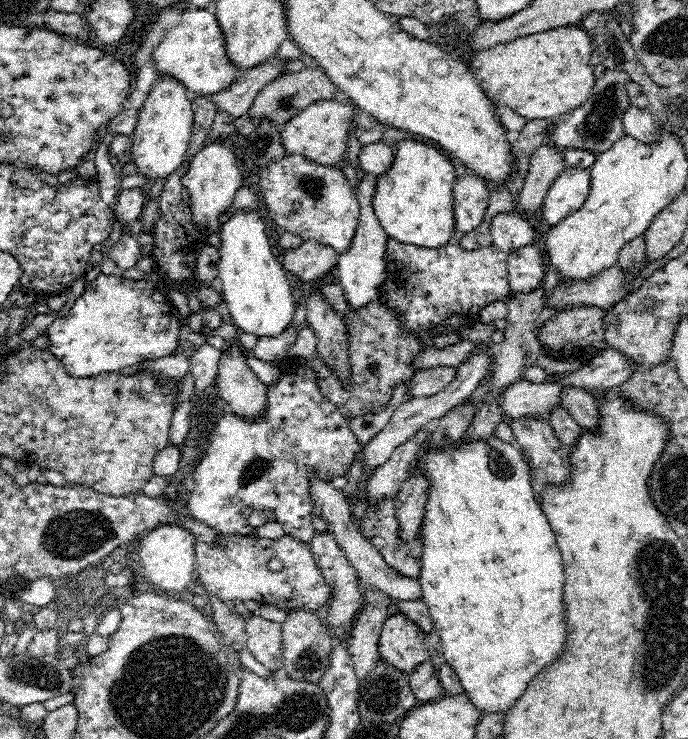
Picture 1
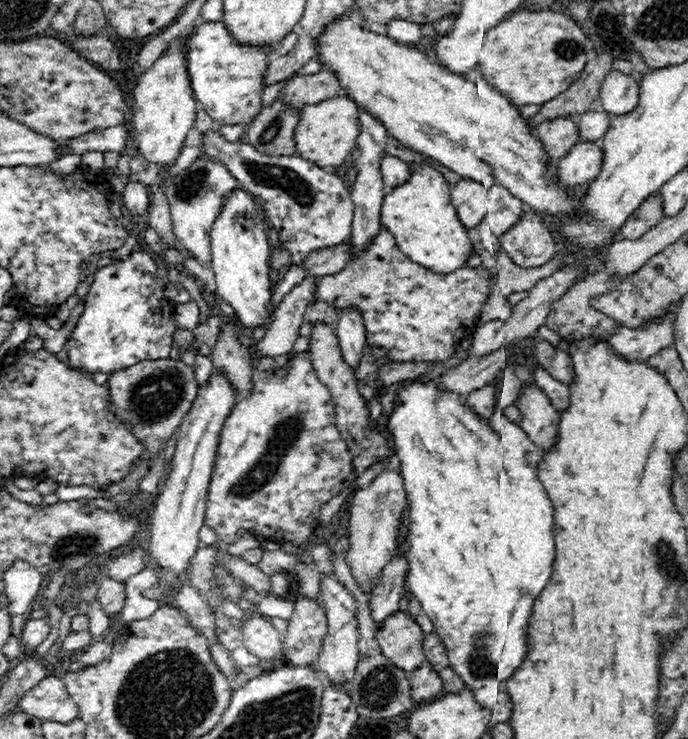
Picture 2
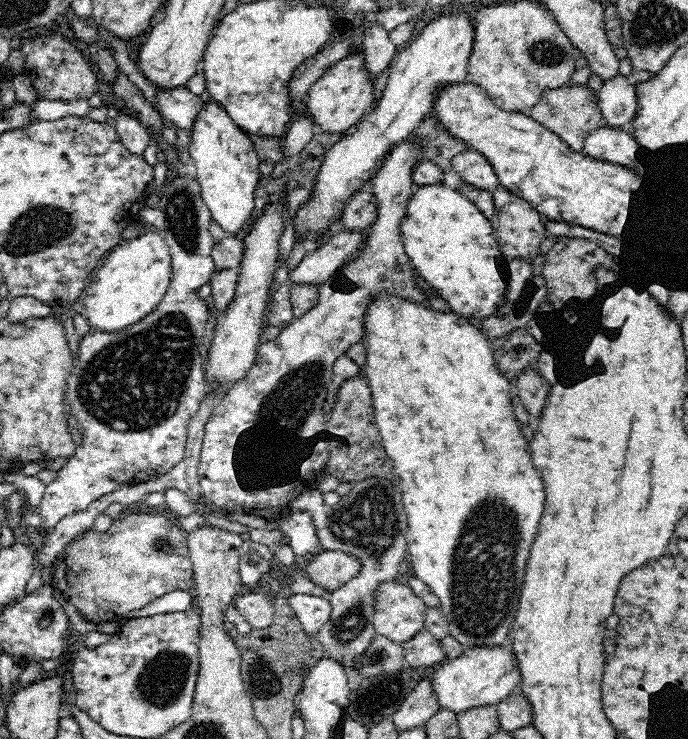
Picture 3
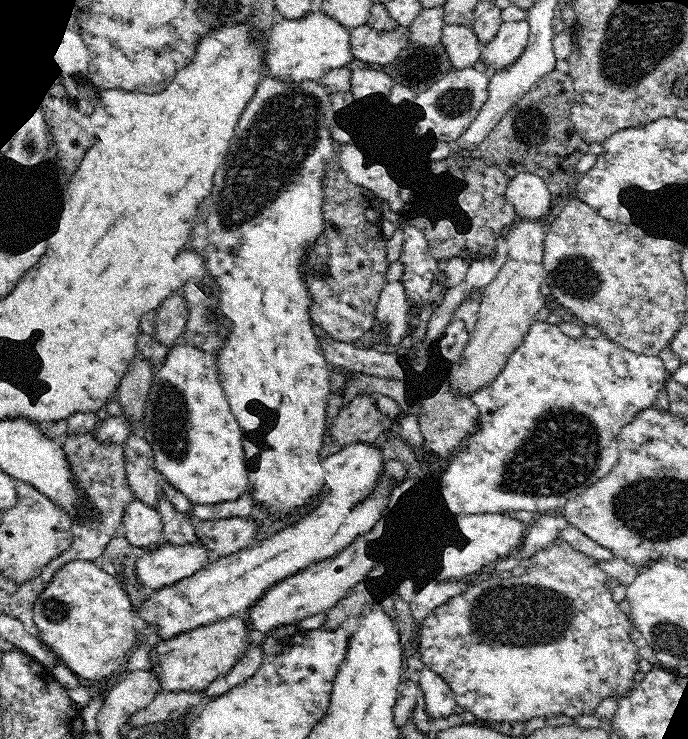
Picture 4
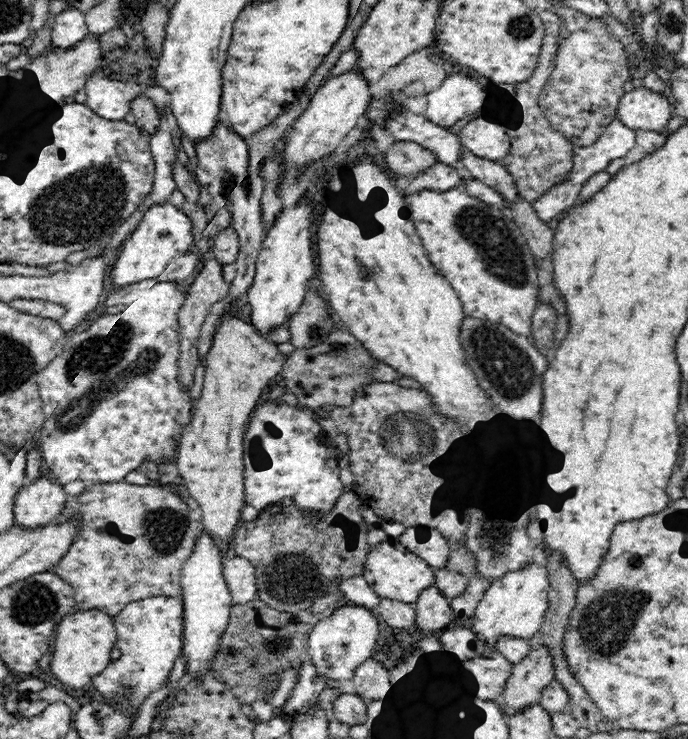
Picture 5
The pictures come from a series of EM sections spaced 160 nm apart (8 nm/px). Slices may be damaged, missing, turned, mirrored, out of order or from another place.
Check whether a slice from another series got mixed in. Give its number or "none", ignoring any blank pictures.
none

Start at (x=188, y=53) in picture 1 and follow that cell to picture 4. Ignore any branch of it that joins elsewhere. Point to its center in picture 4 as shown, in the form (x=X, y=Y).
(x=265, y=719)

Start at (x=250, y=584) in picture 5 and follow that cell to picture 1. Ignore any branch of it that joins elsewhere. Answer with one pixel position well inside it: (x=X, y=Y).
(x=265, y=640)

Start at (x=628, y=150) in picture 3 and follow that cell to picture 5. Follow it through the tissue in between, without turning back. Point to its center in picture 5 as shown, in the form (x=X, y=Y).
(x=641, y=109)

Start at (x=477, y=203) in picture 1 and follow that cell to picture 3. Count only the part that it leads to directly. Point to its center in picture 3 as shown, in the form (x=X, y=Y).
(x=473, y=168)

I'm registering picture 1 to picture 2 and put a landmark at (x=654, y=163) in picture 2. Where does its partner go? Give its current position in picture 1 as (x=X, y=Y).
(x=654, y=174)

